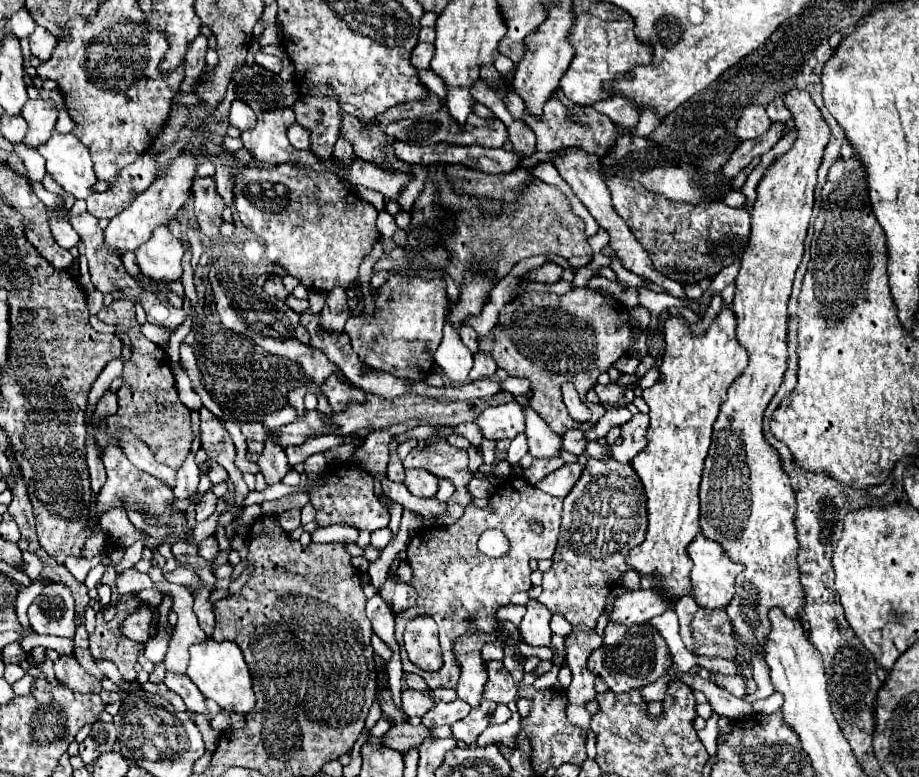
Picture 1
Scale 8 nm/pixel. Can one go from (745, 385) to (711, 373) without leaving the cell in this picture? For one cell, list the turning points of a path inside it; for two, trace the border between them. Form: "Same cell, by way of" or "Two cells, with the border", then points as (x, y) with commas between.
Two cells, with the border (718, 418), (720, 406), (727, 398), (727, 391), (736, 381), (736, 378), (739, 378), (748, 367), (748, 353), (745, 353), (744, 348), (737, 341)

